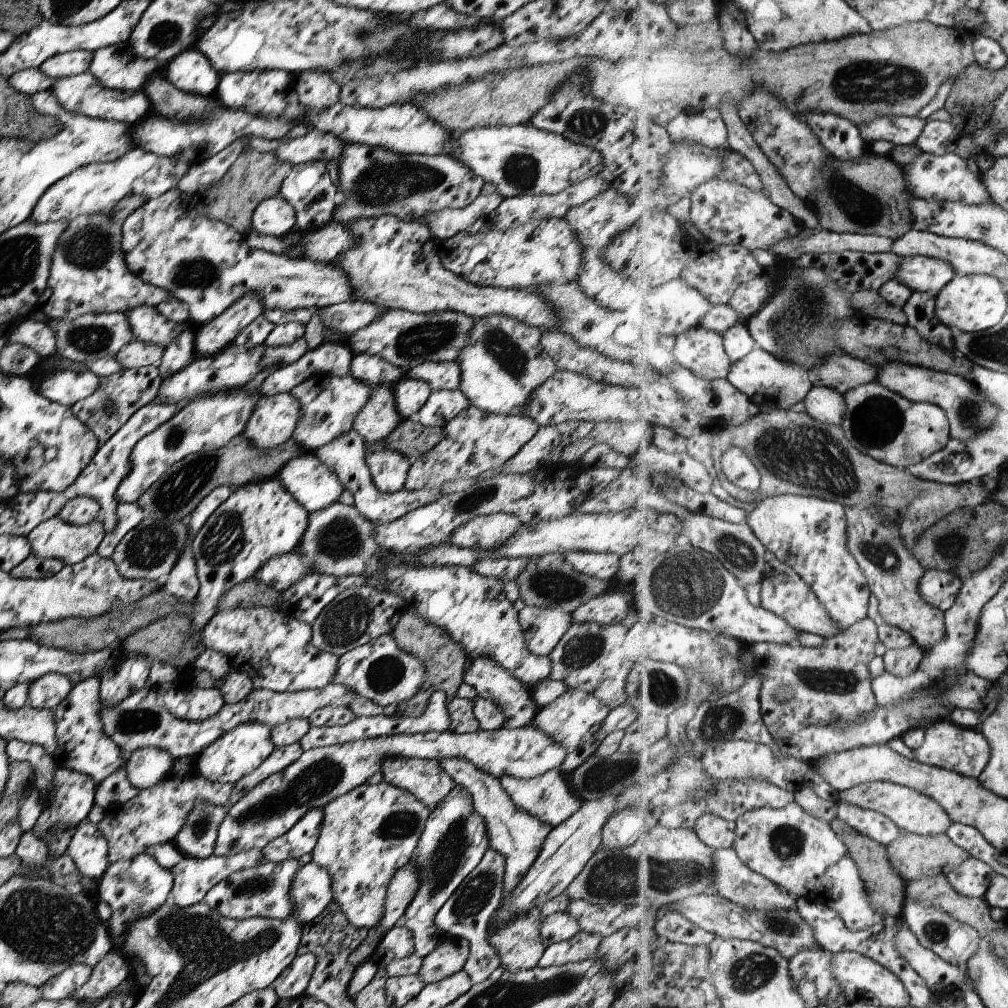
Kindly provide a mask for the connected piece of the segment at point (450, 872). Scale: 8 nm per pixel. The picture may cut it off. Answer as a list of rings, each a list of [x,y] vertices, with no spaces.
[[[454,784],[453,788],[447,791],[447,794],[439,800],[435,808],[428,814],[423,832],[419,835],[418,843],[416,844],[413,860],[411,860],[420,868],[420,883],[401,920],[404,922],[406,929],[412,934],[414,953],[419,958],[429,954],[438,944],[444,941],[443,937],[446,934],[444,931],[438,930],[433,917],[449,896],[455,892],[455,888],[459,886],[461,880],[477,866],[483,853],[487,850],[487,841],[488,838],[482,818],[475,812],[470,794],[461,786]]]

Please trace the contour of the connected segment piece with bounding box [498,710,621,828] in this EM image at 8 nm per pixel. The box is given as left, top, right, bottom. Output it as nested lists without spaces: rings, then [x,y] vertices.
[[[609,710],[607,716],[601,721],[601,726],[595,734],[583,742],[579,747],[568,751],[564,756],[563,762],[555,768],[551,767],[547,772],[530,779],[518,779],[510,776],[502,776],[498,779],[500,787],[507,794],[508,799],[514,804],[517,810],[526,812],[533,818],[548,824],[549,827],[556,827],[561,824],[568,816],[579,808],[581,800],[574,794],[569,784],[569,776],[577,766],[579,766],[589,755],[594,754],[598,744],[607,736],[621,720],[616,712]]]

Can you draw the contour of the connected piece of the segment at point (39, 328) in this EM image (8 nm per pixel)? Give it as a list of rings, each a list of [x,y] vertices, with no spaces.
[[[29,318],[24,319],[9,331],[9,340],[19,342],[27,348],[31,347],[41,360],[56,355],[55,333],[47,323],[40,323]]]

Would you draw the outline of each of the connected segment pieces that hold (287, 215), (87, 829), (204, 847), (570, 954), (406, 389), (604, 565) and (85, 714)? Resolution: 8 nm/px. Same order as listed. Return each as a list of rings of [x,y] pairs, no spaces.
[[[281,195],[258,202],[250,216],[250,226],[259,234],[282,237],[292,230],[296,218],[294,208]]]
[[[79,822],[66,852],[83,877],[97,880],[108,865],[107,845],[96,825]]]
[[[199,801],[184,818],[183,826],[177,831],[173,842],[188,857],[202,859],[212,854],[220,822],[228,808]]]
[[[577,931],[569,940],[547,946],[538,960],[538,966],[561,966],[565,963],[576,963],[588,959],[590,956],[597,955],[596,950],[600,942],[599,935]]]
[[[407,376],[401,377],[390,388],[394,396],[395,410],[401,419],[415,417],[431,392],[426,382]]]
[[[567,551],[564,560],[578,572],[590,577],[614,579],[618,567],[618,557],[613,553],[596,553],[593,551]]]
[[[95,677],[80,680],[51,710],[56,724],[56,742],[59,744],[54,753],[56,764],[89,775],[96,782],[95,786],[121,765],[125,765],[125,758],[121,756],[118,746],[103,732],[100,723],[99,683]]]

